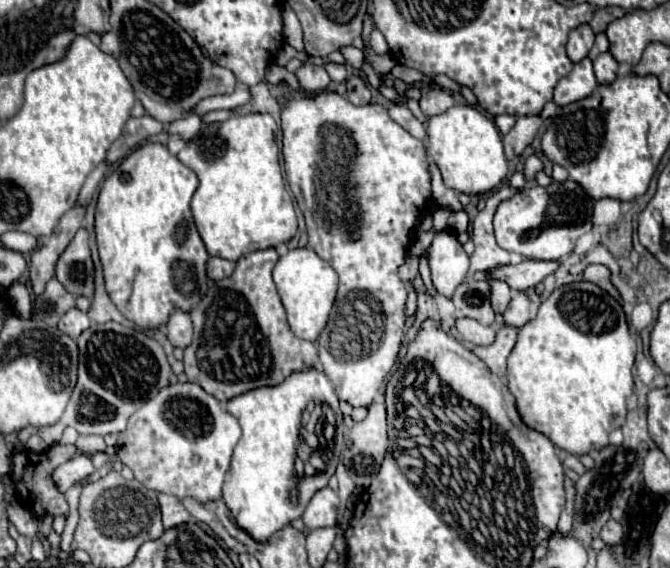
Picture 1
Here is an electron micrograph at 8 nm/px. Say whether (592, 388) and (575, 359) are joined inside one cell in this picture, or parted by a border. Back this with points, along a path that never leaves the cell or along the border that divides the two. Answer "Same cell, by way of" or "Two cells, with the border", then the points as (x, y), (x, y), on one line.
Same cell, by way of (581, 375)

